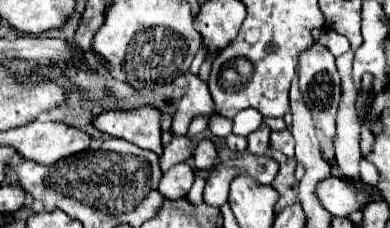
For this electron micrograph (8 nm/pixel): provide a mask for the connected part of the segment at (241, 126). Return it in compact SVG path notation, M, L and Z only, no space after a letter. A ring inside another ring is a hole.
M256 108L242 110L234 116L234 134L238 134L238 136L248 136L254 130L258 130L260 126L262 126L262 114Z

